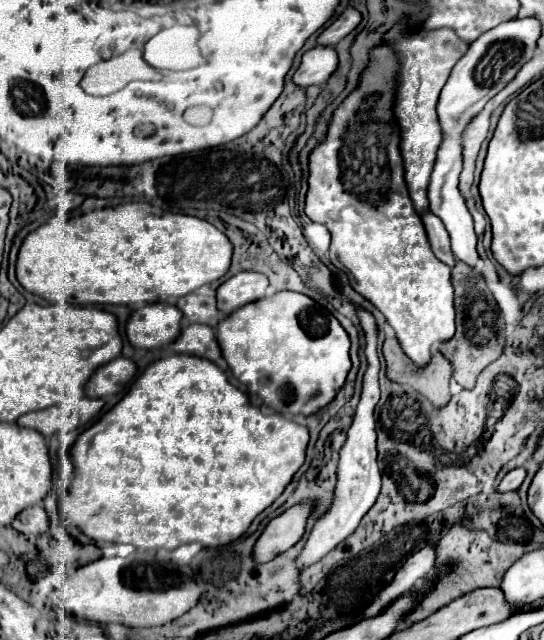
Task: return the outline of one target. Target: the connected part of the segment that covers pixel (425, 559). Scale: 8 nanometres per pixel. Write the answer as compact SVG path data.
M436 544L424 546L416 554L412 554L402 564L402 568L396 572L392 584L388 584L388 588L384 588L384 592L380 592L380 596L376 596L376 602L372 602L372 608L368 608L368 612L362 612L362 616L358 616L356 620L362 620L364 616L378 612L380 608L384 608L384 604L388 600L392 600L392 598L396 600L396 596L400 596L400 592L408 592L408 588L414 588L424 576L428 576L428 572L434 568L434 564L436 564Z

